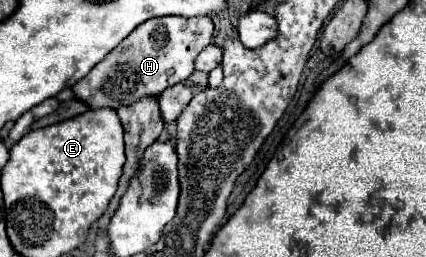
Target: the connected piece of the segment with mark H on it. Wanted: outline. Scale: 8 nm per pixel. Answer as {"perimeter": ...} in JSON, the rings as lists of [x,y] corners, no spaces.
{"perimeter":[[[161,16],[143,22],[119,46],[115,46],[103,62],[99,62],[73,88],[75,96],[89,102],[91,108],[117,108],[143,98],[145,94],[161,94],[165,88],[183,82],[195,70],[197,54],[211,44],[213,22],[209,16]]]}

